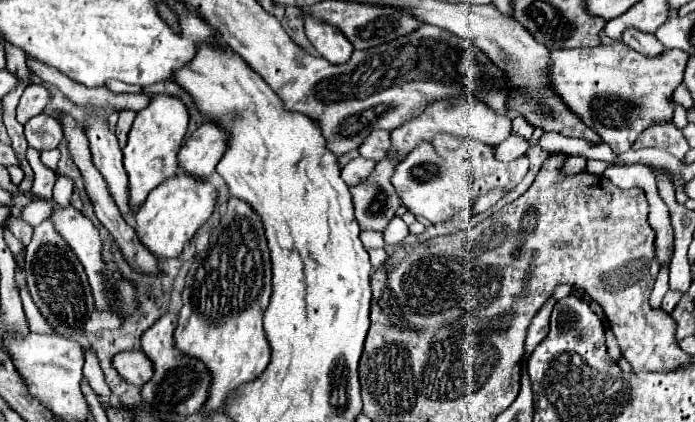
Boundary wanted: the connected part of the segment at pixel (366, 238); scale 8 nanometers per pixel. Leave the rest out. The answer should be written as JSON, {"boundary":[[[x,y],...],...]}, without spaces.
{"boundary":[[[362,230],[360,232],[360,240],[366,248],[382,248],[384,240],[382,240],[382,232],[374,232],[374,230]]]}

